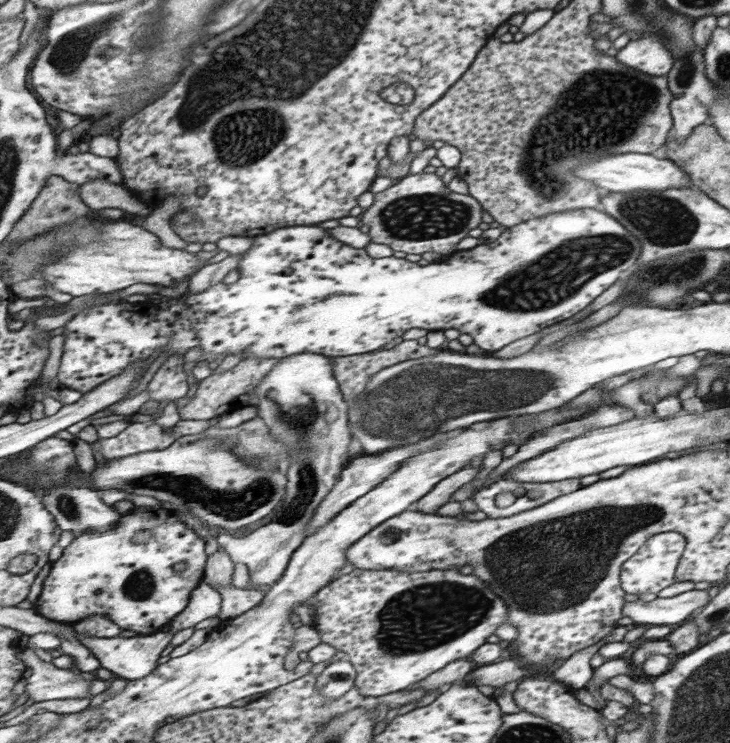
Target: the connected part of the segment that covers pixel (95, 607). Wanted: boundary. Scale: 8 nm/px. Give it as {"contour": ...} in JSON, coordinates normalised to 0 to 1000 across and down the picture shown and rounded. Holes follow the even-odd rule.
{"contour":[[[188,684],[185,692],[171,694],[164,705],[138,719],[114,719],[86,740],[85,747],[74,756],[53,806],[45,818],[56,829],[67,834],[101,841],[103,837],[121,833],[127,828],[149,829],[158,840],[171,848],[181,848],[190,855],[210,855],[219,851],[223,843],[234,841],[236,834],[248,826],[259,813],[264,794],[281,778],[281,759],[284,759],[282,729],[264,713],[259,713],[251,703],[242,703],[232,686],[218,684]],[[207,713],[210,724],[188,738],[182,724],[196,716]],[[245,756],[253,756],[255,763],[245,771],[237,767]]]}

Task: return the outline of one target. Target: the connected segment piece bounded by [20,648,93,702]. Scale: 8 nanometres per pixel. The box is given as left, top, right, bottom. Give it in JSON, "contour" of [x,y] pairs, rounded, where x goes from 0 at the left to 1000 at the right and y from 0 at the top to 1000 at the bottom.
{"contour":[[[37,872],[29,876],[27,884],[38,891],[44,900],[42,910],[32,921],[33,941],[38,938],[47,945],[59,945],[127,937],[122,933],[125,918],[114,913],[111,906],[103,907],[100,902],[78,899],[70,890],[60,891],[45,875]]]}

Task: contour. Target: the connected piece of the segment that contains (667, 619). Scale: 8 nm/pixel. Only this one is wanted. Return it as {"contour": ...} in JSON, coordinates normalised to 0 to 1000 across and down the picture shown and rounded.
{"contour":[[[966,793],[941,794],[916,805],[899,803],[892,810],[881,810],[873,805],[855,813],[853,829],[863,832],[873,841],[927,843],[938,837],[952,818],[968,810],[971,810],[971,802]]]}

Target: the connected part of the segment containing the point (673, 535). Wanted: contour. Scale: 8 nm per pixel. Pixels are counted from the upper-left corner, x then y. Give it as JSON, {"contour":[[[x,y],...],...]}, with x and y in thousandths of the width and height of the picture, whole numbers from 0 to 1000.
{"contour":[[[923,715],[900,717],[886,724],[873,742],[853,756],[851,775],[848,775],[851,793],[867,802],[884,797],[900,799],[911,789],[922,786],[926,782],[926,763],[930,762],[940,729],[937,721]]]}

